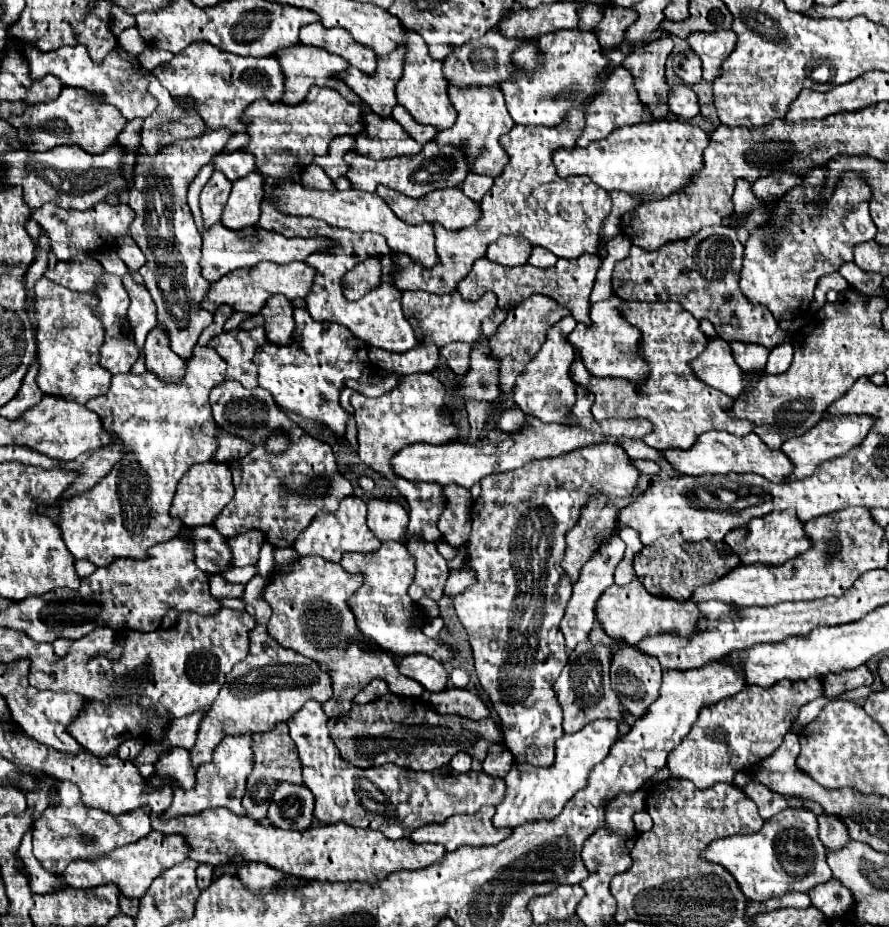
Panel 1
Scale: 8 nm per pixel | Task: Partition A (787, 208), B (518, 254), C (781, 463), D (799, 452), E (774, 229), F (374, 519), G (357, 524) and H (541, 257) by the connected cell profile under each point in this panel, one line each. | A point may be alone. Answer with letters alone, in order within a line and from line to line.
A E
B
C
D
F
G
H

